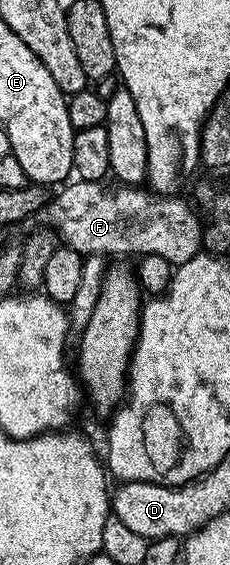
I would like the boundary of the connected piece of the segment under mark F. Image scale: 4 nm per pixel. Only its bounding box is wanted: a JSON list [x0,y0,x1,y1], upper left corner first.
[45,181,204,267]

